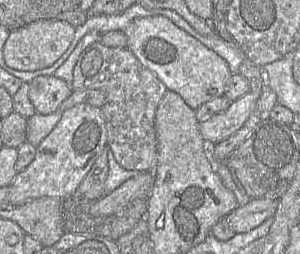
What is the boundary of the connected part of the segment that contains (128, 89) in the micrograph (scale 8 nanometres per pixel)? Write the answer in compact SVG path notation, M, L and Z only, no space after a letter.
M97 41L89 45L79 56L73 70L73 90L104 89L106 99L101 107L107 132L107 144L116 161L126 170L153 171L157 162L157 136L155 112L167 92L167 87L157 76L145 68L128 48L113 48Z

